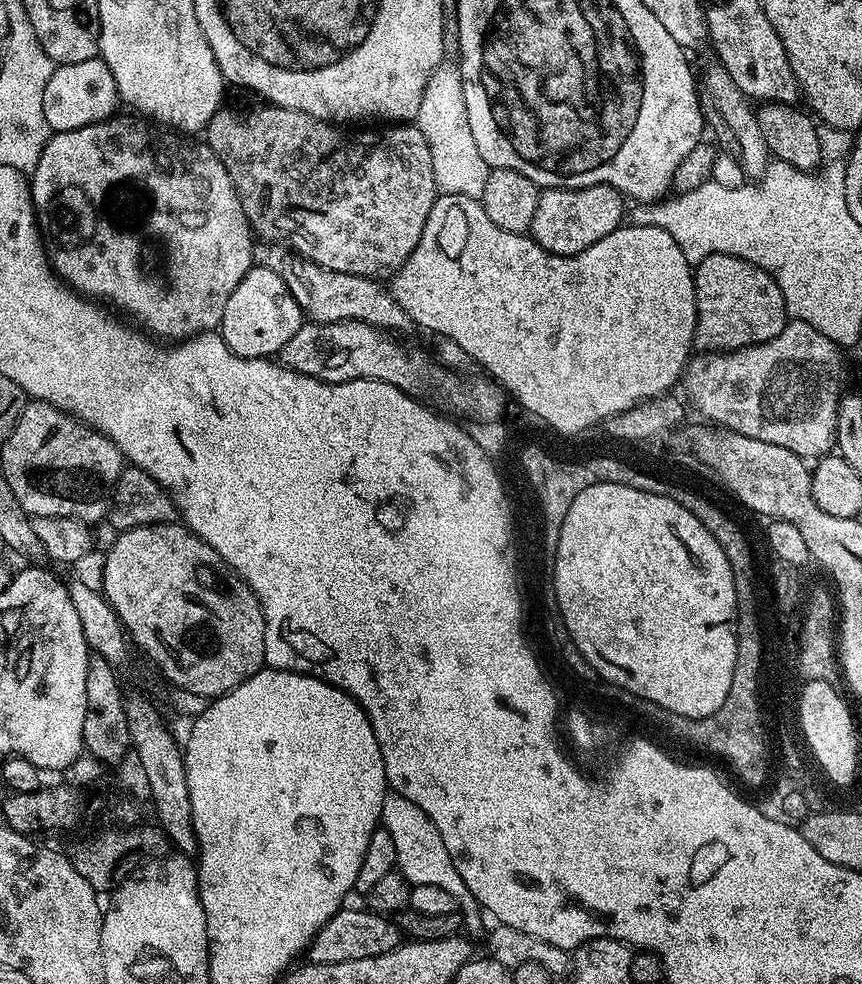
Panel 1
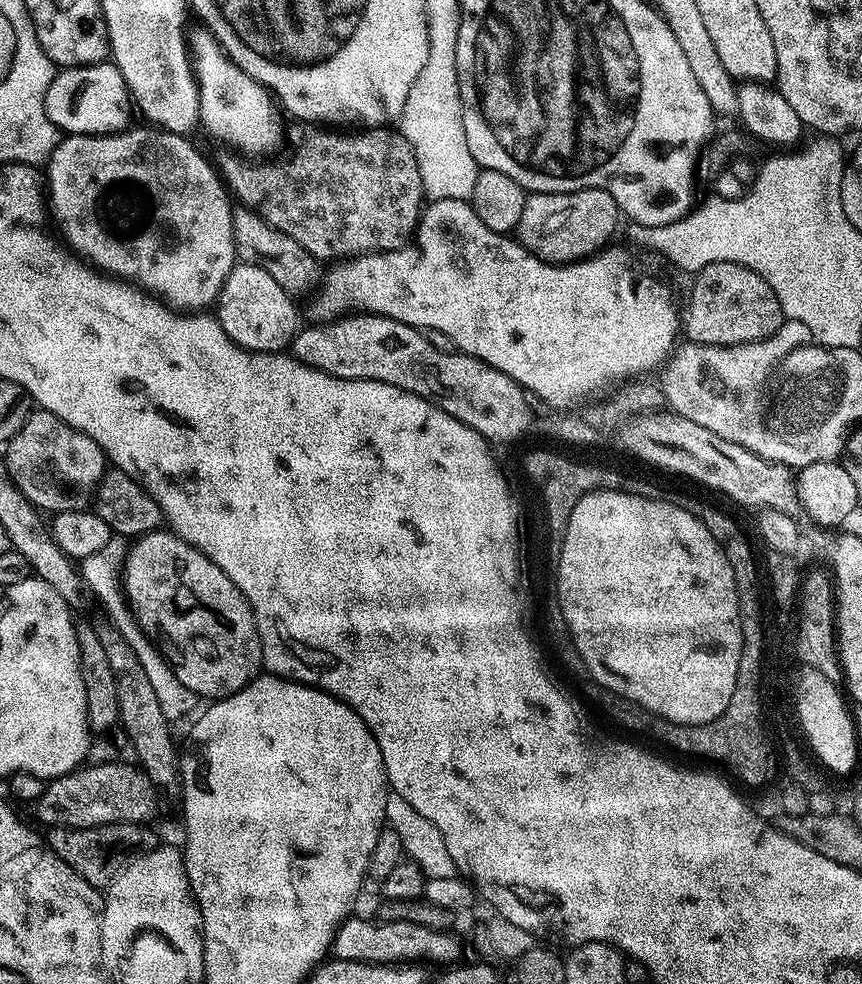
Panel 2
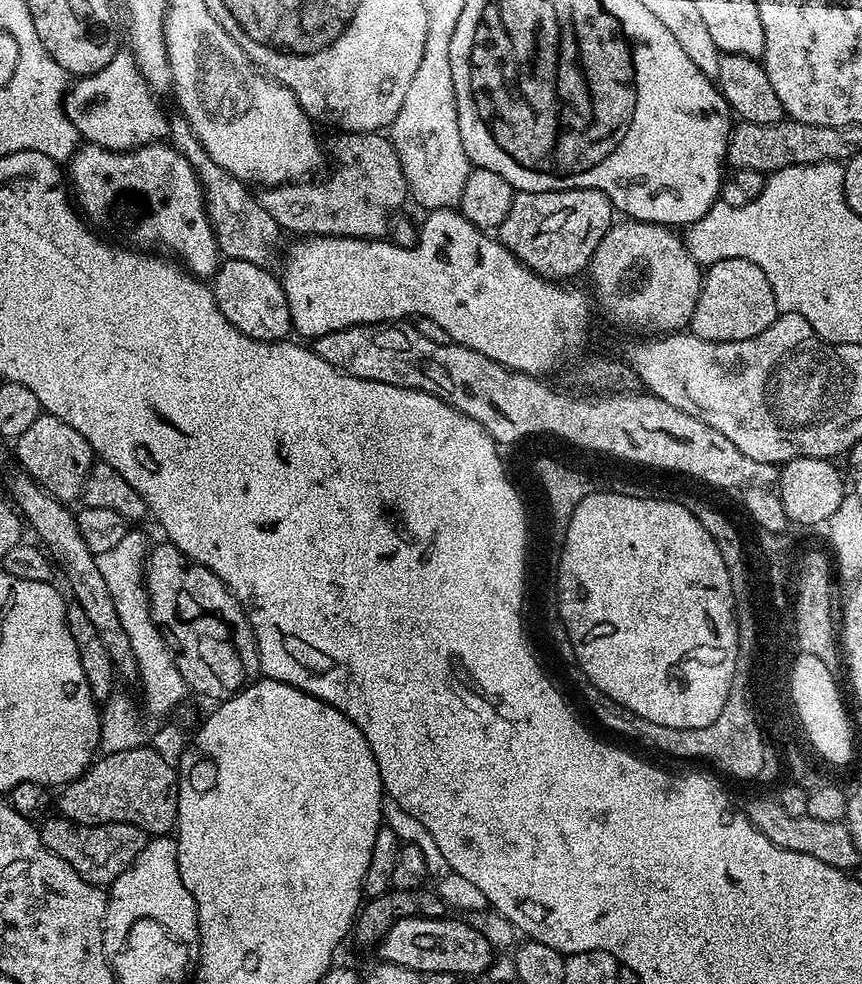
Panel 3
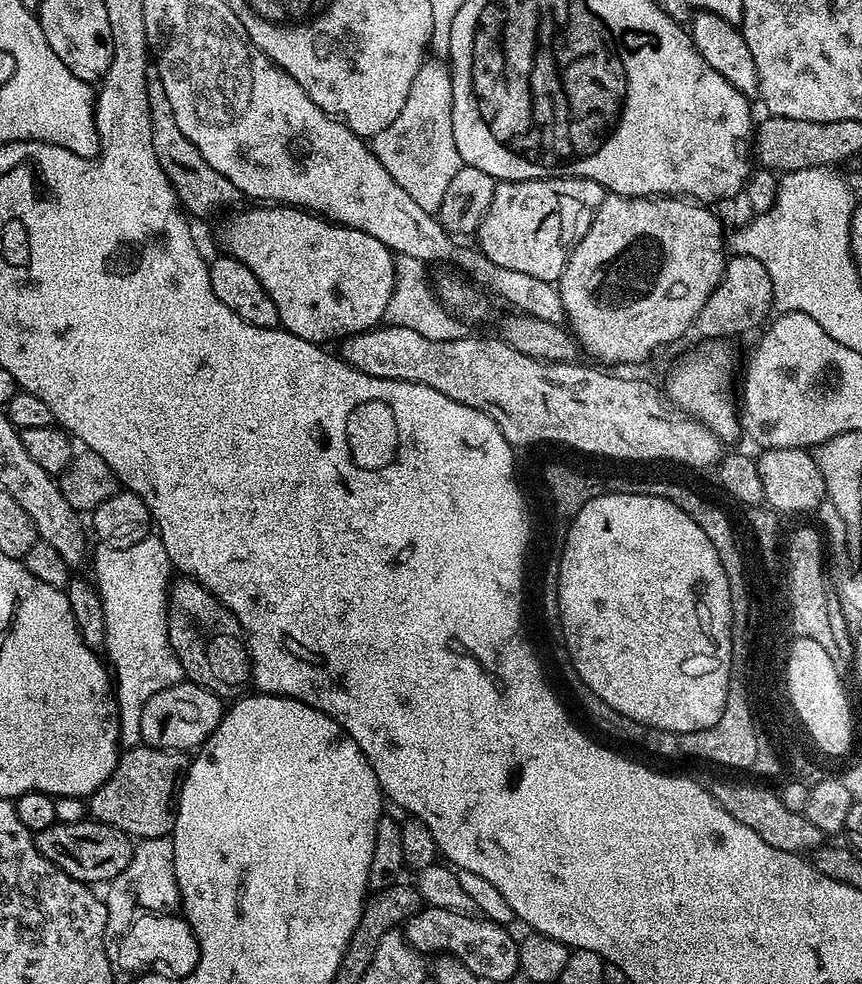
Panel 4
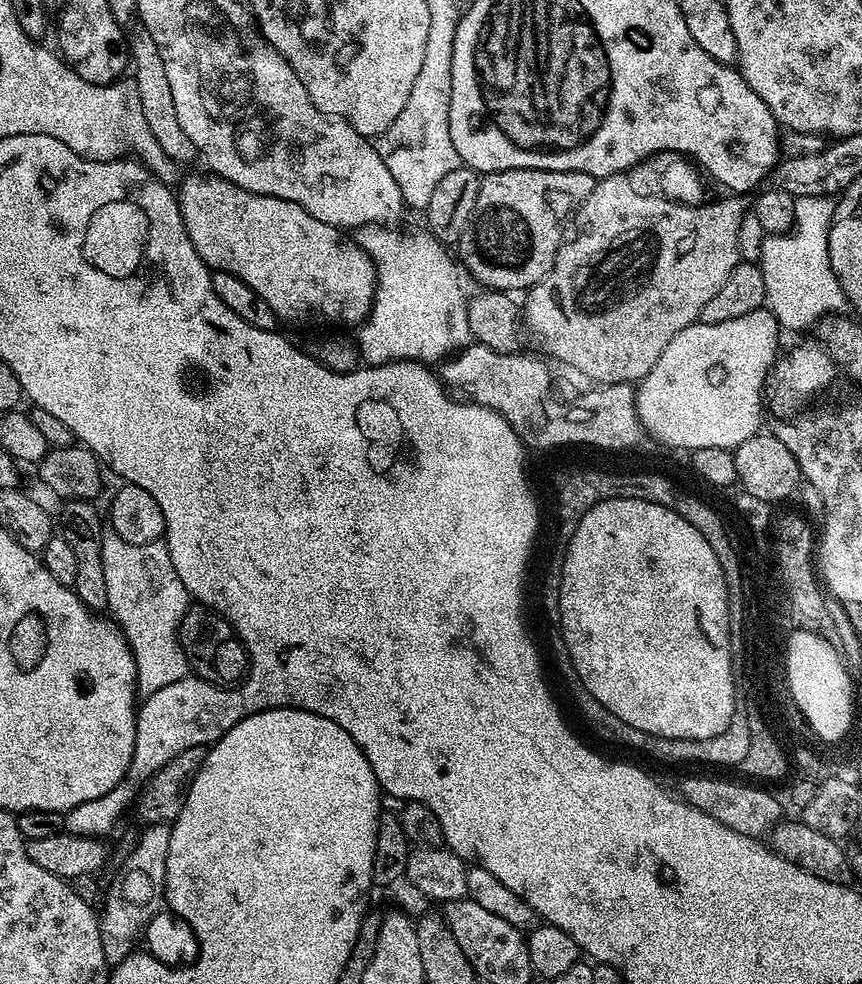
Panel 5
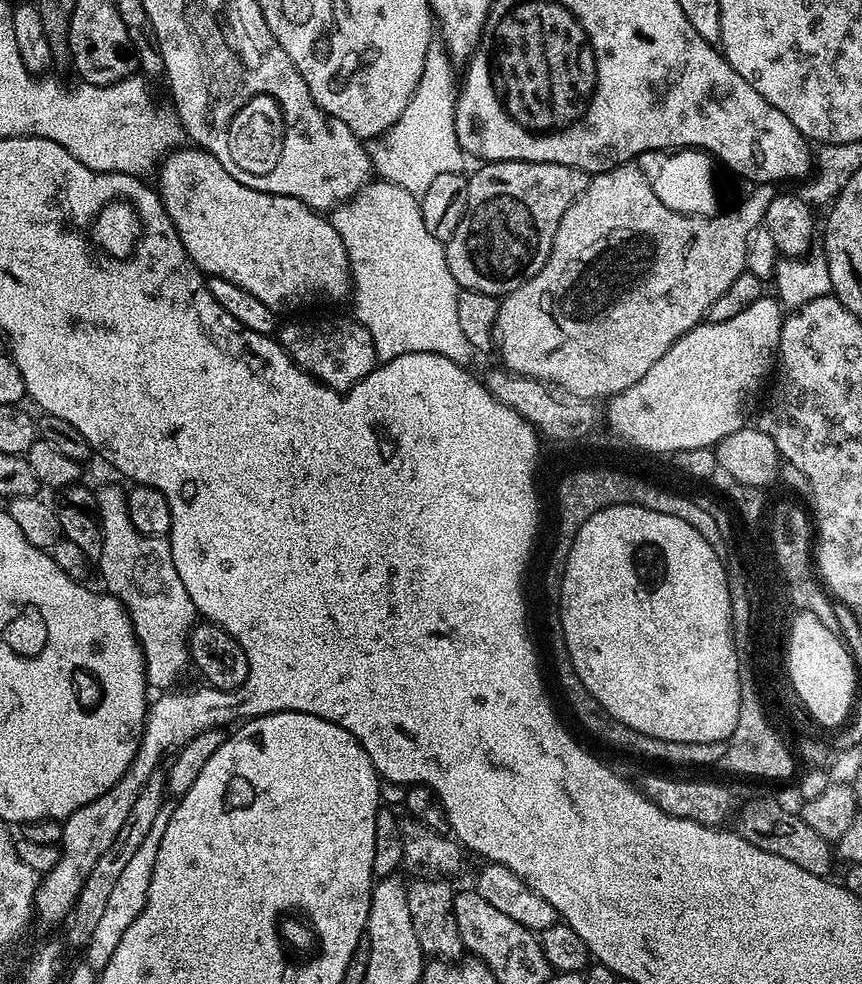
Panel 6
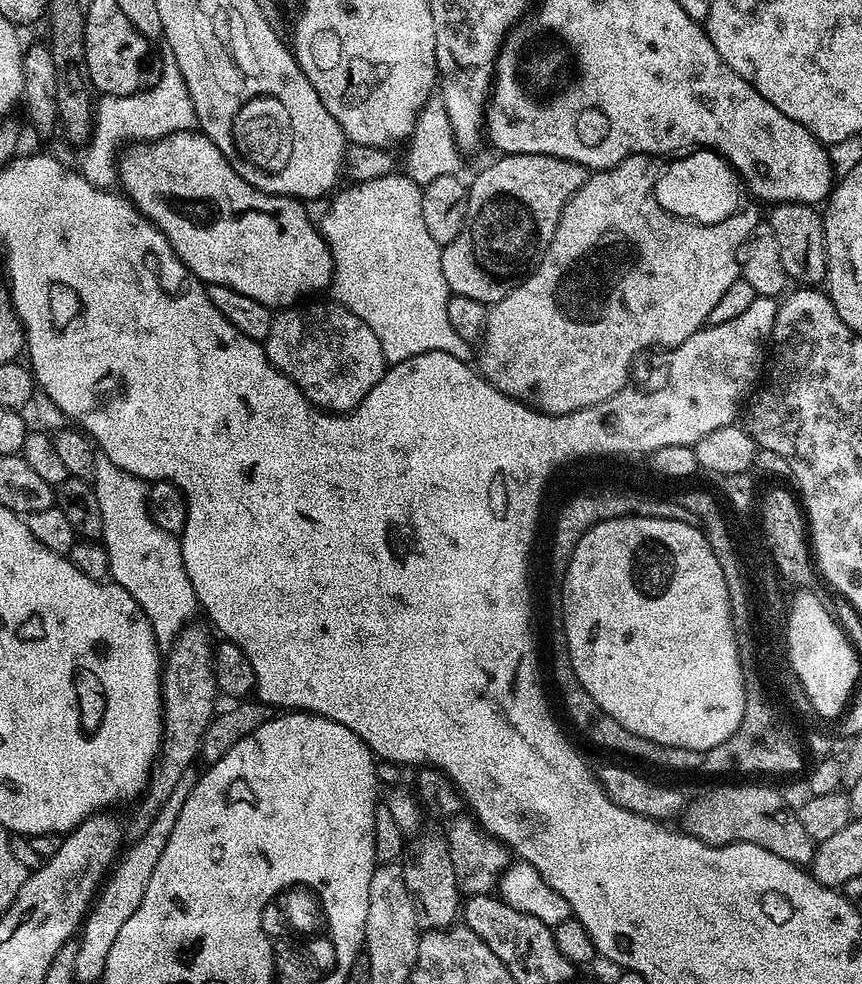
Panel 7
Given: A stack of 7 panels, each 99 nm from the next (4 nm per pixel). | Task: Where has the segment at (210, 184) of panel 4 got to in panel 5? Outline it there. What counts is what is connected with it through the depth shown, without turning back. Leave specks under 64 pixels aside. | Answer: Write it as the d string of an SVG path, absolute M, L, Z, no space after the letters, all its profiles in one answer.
M143 35L140 36L134 37L132 44L130 40L130 80L136 89L142 118L146 118L146 126L150 126L150 134L154 134L154 138L162 146L162 150L169 160L183 162L183 160L190 159L192 155L195 157L198 150L190 142L190 138L186 138L186 130L182 130L182 126L178 122L178 114L174 110L174 94L170 94L170 81L166 78L166 62L162 62L162 54L158 54L158 46L154 46L152 41Z

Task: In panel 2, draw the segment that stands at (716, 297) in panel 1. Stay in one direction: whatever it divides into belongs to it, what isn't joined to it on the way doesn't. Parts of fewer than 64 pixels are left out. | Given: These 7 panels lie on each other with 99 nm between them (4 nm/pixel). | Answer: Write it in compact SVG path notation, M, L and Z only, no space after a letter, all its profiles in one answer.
M714 262L695 273L692 293L688 296L688 312L683 313L682 328L693 344L731 345L756 343L770 338L785 322L778 294L770 290L770 282L762 274L754 274L741 264Z

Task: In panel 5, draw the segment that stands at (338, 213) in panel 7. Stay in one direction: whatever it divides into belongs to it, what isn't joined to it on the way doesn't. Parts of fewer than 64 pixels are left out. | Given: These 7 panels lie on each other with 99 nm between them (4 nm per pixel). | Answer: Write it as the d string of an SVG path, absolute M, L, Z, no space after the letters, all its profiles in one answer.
M380 226L375 229L373 236L368 236L362 240L362 247L369 256L372 257L372 262L376 266L376 293L372 299L372 308L368 311L368 318L363 324L359 325L358 332L360 332L356 342L358 345L358 352L361 359L371 367L380 367L383 364L389 364L396 360L410 360L415 359L427 364L436 364L442 362L450 357L464 351L472 342L470 323L467 321L467 308L469 297L464 296L464 284L460 281L460 272L462 268L459 263L452 261L452 256L435 237L428 234L424 236L399 236L396 232L391 232L393 229L388 226Z

